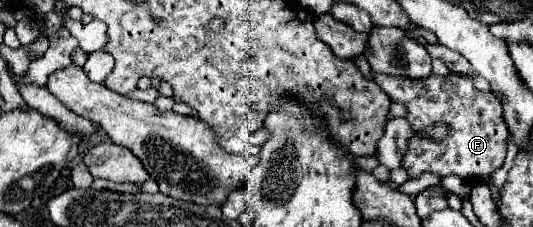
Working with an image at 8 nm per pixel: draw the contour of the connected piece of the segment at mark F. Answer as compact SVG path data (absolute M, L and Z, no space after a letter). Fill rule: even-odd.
M373 73L373 79L393 103L401 103L407 107L405 119L409 121L413 131L427 129L437 121L443 121L451 127L449 141L443 143L425 141L419 135L413 135L407 141L403 169L409 173L409 177L417 177L423 171L433 171L439 177L447 177L455 173L461 179L469 181L473 177L491 175L503 165L507 153L507 125L503 119L501 103L495 95L479 93L471 81L455 73L451 73L449 77L431 75L419 81Z

